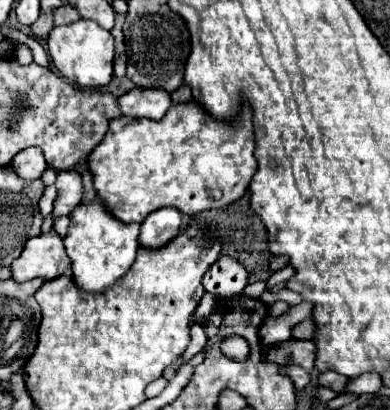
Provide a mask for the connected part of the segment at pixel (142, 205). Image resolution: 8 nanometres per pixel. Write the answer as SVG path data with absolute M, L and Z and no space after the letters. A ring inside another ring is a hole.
M191 101L171 105L159 121L113 119L103 141L91 151L87 169L93 175L97 199L123 223L141 223L161 207L175 207L183 215L223 209L245 195L257 169L251 111L245 109L243 117L227 123L211 119Z

